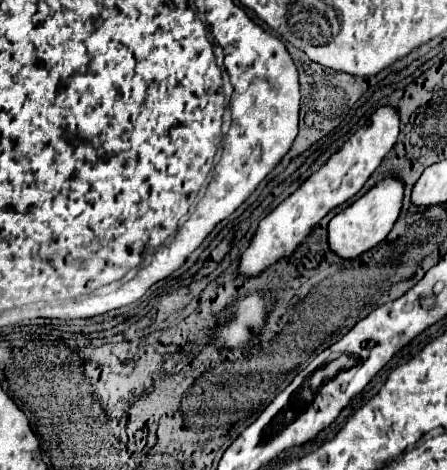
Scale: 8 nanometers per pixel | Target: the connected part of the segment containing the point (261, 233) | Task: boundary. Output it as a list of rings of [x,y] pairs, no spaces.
[[[380,106],[372,112],[370,124],[358,138],[348,138],[294,194],[290,194],[276,210],[272,210],[258,226],[248,250],[242,254],[240,272],[256,276],[282,256],[290,256],[294,248],[310,234],[310,230],[336,206],[350,200],[380,166],[382,158],[392,150],[400,134],[400,116],[394,106]]]

